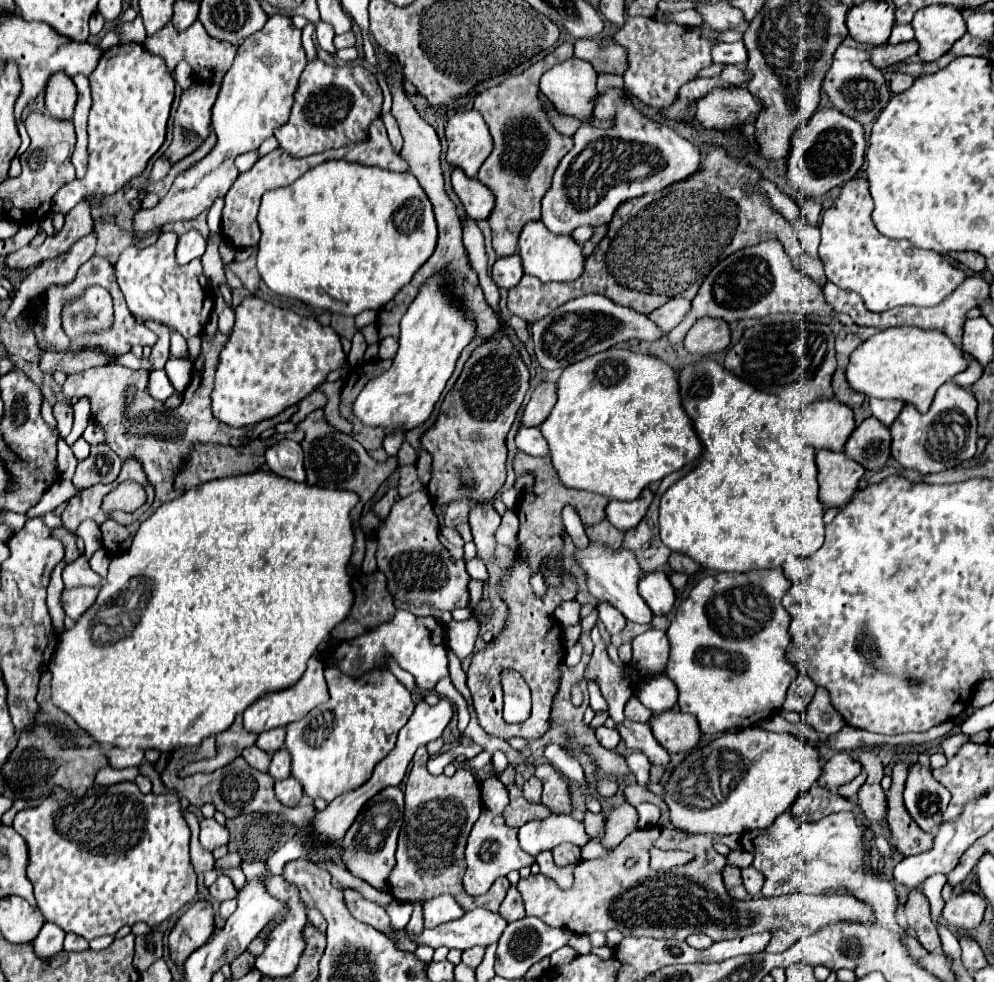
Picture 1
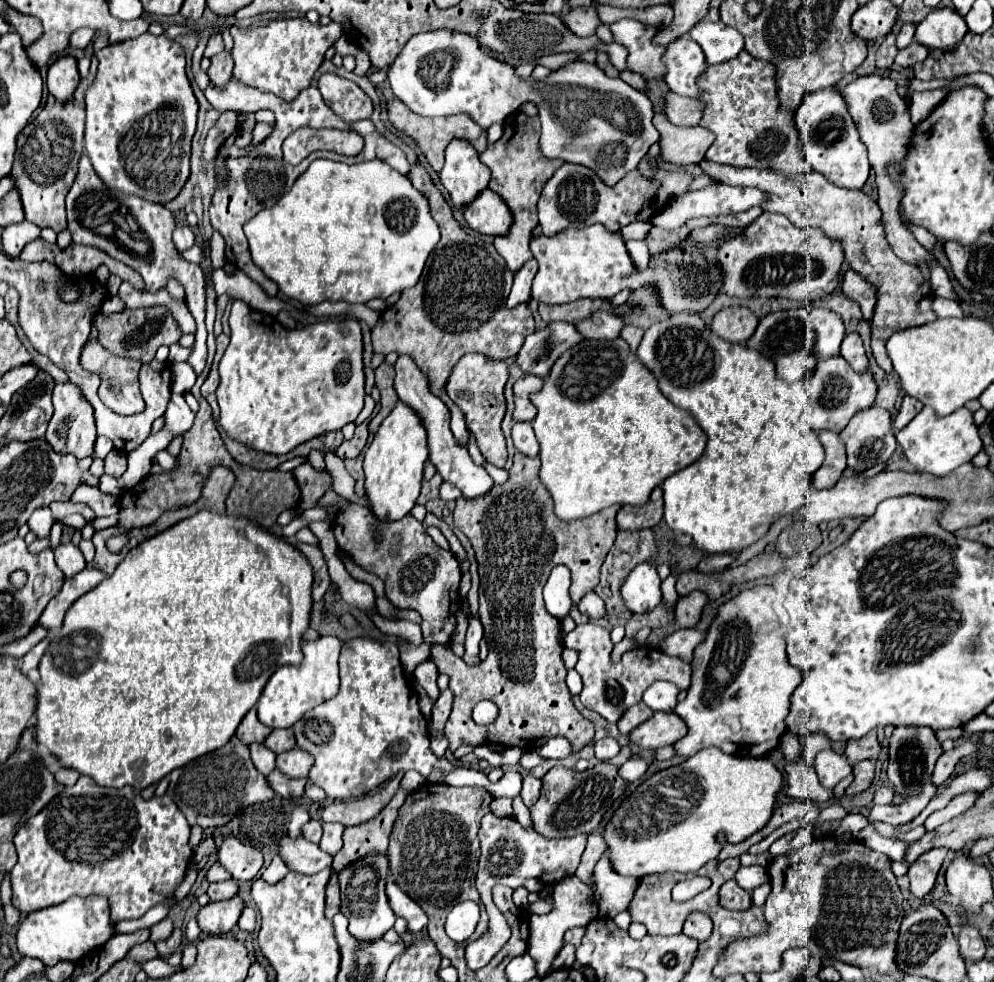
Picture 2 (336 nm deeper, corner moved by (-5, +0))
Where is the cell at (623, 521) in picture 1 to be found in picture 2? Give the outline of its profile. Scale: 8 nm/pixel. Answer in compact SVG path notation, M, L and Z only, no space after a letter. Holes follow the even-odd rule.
M657 487L653 489L649 501L641 507L621 507L617 513L619 529L653 529L663 519L663 491Z

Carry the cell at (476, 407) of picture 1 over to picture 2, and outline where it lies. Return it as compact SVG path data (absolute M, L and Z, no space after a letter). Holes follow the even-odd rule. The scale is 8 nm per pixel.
M467 353L457 361L453 367L453 373L449 377L449 383L445 385L447 395L451 401L455 401L461 411L465 413L467 419L467 429L475 435L477 445L481 455L497 465L503 467L507 461L507 447L505 447L505 437L501 431L501 419L505 415L505 397L503 397L503 387L509 379L509 369L505 361L487 361L485 357L477 353Z

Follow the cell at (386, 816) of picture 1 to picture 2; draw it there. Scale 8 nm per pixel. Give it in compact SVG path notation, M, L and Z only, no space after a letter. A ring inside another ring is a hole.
M369 855L357 863L351 863L339 873L341 883L341 913L349 919L349 933L363 943L377 941L395 923L395 913L389 907L385 895L385 879L389 875L387 855Z

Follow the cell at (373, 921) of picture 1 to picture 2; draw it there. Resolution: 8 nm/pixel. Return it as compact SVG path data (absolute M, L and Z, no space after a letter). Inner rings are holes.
M285 835L279 841L279 855L289 867L289 871L303 873L303 875L309 871L321 871L325 867L331 867L331 861L333 861L333 857L321 851L315 843L303 837L291 839L289 835Z

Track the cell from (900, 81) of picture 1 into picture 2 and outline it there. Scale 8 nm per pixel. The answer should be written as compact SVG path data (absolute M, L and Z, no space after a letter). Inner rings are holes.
M907 224L909 230L914 234L915 239L925 247L929 252L932 253L936 238L929 233L925 228L919 227L913 224Z

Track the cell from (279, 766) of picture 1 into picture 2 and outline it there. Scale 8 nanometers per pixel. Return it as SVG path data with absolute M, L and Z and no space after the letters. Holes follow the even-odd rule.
M299 747L277 755L277 769L289 777L307 777L311 765L313 765L313 755L309 755Z

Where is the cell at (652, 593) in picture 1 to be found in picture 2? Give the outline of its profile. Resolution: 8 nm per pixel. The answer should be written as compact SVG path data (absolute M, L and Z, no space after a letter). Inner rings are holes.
M641 563L631 569L629 577L621 585L621 597L631 613L645 613L661 603L661 579L657 567Z

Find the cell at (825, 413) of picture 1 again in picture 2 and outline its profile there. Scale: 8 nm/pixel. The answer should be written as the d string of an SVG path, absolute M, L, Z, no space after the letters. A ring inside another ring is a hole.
M841 355L829 357L829 361L819 361L817 369L803 379L803 389L803 395L809 397L805 405L805 417L815 433L821 429L841 433L857 411L869 409L873 405L877 395L877 385L871 371L867 369L865 373L855 373Z

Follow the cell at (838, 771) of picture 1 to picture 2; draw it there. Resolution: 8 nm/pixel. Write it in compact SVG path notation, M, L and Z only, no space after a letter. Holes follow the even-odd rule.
M823 749L821 753L817 753L817 759L813 759L813 769L821 785L827 789L833 789L843 777L851 773L851 765L847 763L847 759L831 749Z

